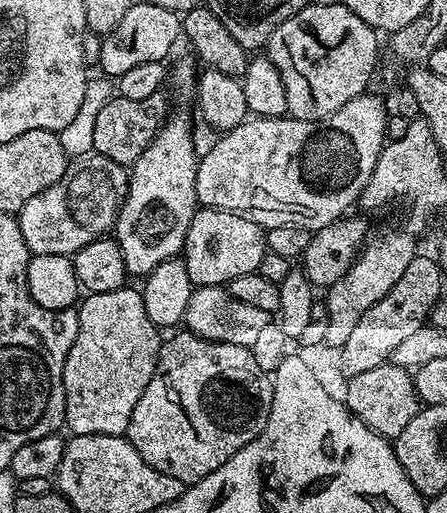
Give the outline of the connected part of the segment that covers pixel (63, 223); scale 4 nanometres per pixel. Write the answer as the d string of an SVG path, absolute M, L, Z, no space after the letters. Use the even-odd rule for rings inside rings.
M96 153L83 154L69 163L52 188L32 196L28 204L18 211L16 217L24 244L31 255L73 254L80 248L92 244L97 238L105 238L114 229L118 213L130 187L127 167L108 160L108 156Z

